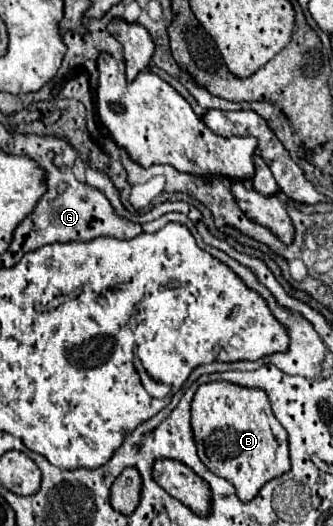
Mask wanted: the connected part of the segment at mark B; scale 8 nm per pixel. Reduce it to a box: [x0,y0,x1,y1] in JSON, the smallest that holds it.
[190,382,290,502]

